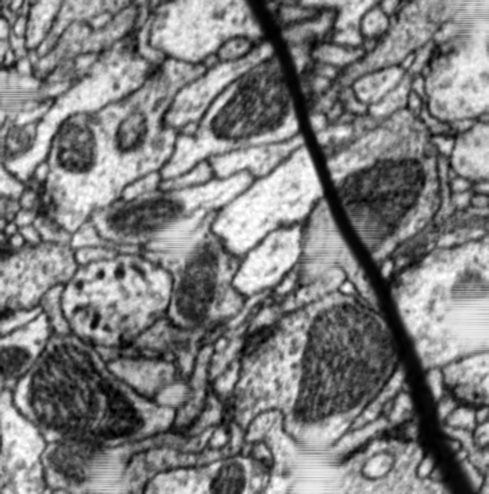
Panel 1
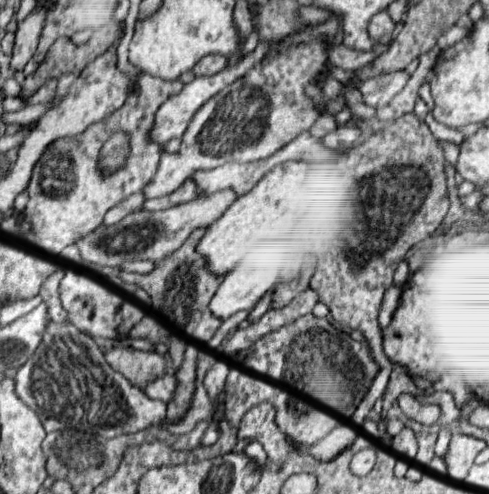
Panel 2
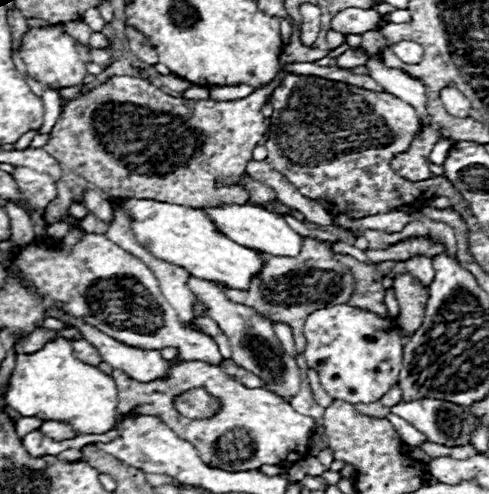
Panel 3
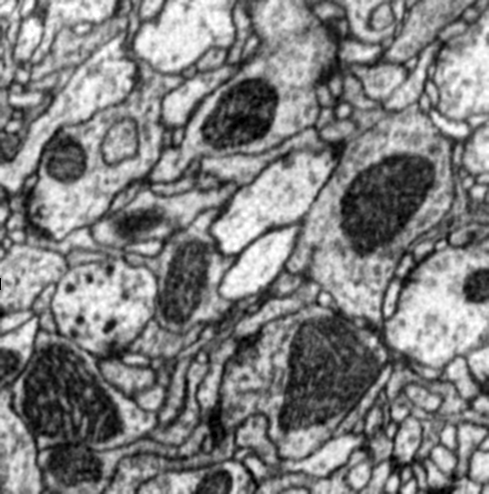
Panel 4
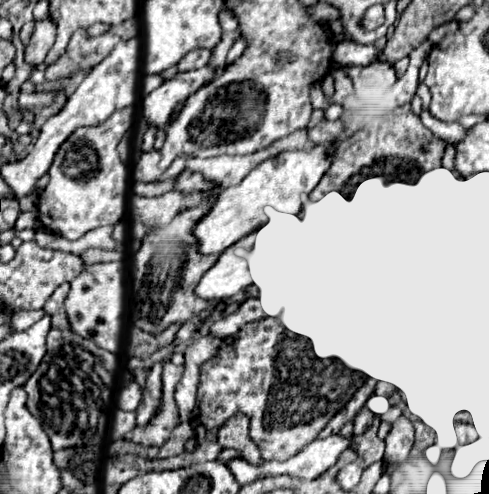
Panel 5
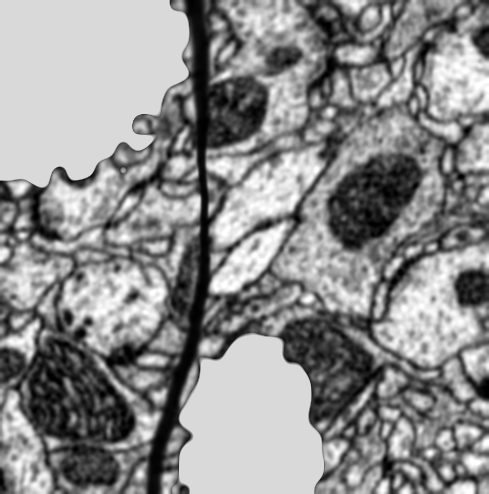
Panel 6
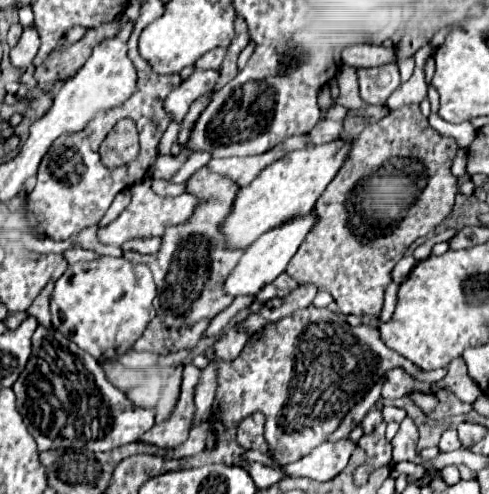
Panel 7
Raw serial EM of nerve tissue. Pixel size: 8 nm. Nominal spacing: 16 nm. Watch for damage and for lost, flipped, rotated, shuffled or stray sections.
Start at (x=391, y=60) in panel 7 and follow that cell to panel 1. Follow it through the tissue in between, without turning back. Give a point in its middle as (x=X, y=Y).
(x=341, y=58)

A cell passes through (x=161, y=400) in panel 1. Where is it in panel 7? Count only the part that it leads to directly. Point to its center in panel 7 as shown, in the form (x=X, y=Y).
(x=147, y=394)

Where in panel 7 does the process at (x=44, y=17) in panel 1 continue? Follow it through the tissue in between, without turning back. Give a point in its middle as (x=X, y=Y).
(x=22, y=56)

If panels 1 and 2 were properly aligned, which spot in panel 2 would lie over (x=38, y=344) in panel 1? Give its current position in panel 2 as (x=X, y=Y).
(x=37, y=335)

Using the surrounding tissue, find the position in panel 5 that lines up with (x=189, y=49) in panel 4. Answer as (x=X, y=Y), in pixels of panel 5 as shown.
(x=170, y=50)

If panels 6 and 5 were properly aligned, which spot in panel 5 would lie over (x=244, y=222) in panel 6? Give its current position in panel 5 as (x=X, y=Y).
(x=241, y=222)

